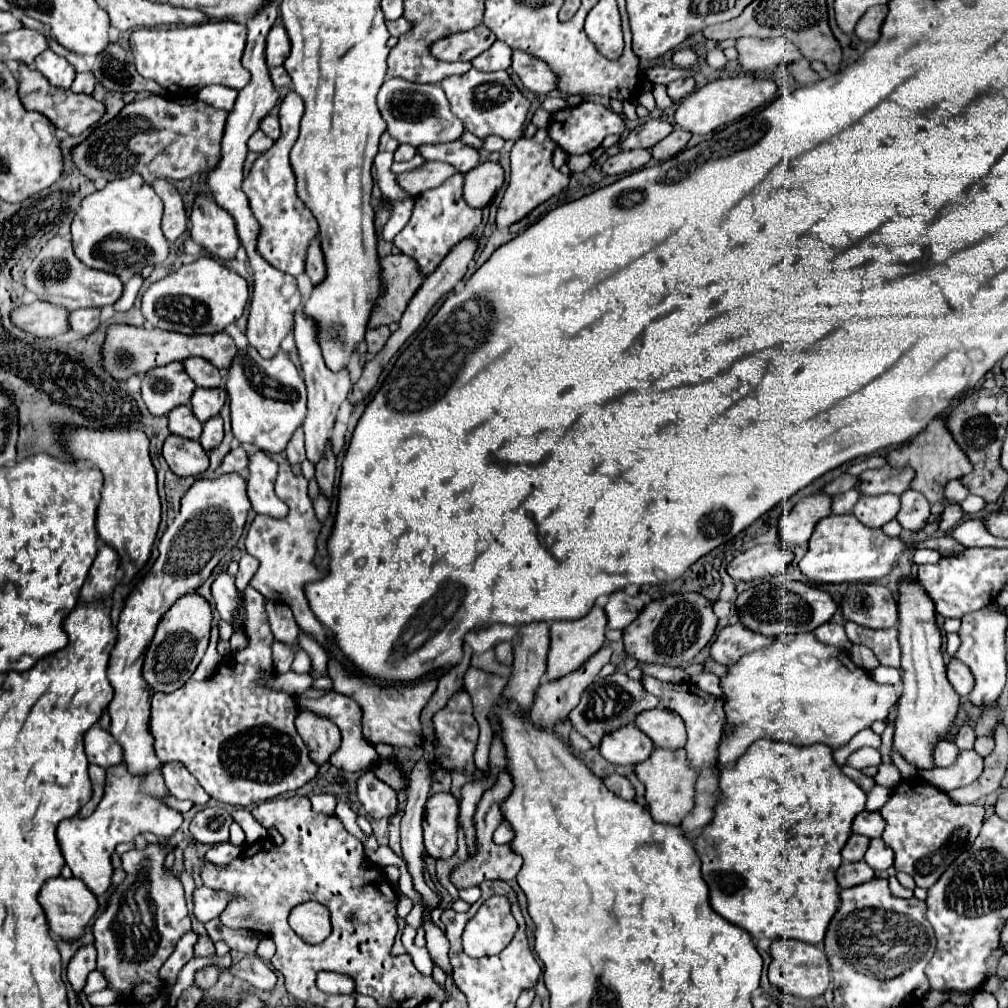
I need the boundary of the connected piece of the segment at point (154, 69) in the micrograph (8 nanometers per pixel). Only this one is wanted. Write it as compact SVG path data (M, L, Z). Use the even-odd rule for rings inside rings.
M205 22L191 28L135 30L131 34L131 50L135 56L137 72L143 78L155 80L165 90L177 94L195 94L211 84L241 90L251 78L249 72L241 66L245 38L245 24Z

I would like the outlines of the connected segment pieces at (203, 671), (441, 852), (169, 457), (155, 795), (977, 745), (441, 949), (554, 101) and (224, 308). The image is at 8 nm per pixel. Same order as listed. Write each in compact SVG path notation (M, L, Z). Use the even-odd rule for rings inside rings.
M213 626L211 629L209 645L205 652L205 655L195 672L192 674L192 678L194 680L204 680L210 675L210 672L216 669L219 665L222 658L217 651L218 641L219 630L217 626Z
M433 794L425 804L425 850L433 858L449 858L457 850L459 804L453 794Z
M171 434L163 444L163 458L177 476L199 476L209 468L209 456L197 440Z
M123 762L119 766L107 768L105 796L95 812L87 818L75 816L63 820L57 828L59 848L73 876L83 880L95 896L101 896L111 888L111 854L119 844L133 842L135 836L147 832L155 834L157 838L171 838L181 828L183 814L163 802L167 796L169 790L159 770L153 770L151 774L131 774Z
M979 736L974 743L974 750L982 757L988 756L994 749L994 739L991 736Z
M421 922L423 930L425 930L425 940L427 940L427 950L429 956L433 960L433 964L437 964L439 968L443 968L443 972L449 976L451 974L451 964L449 964L449 942L445 940L445 934L433 924L433 922Z
M547 96L545 100L543 100L543 104L541 104L549 114L555 114L555 112L559 112L559 110L565 110L569 104L565 102L565 98L557 98L557 96Z
M201 256L195 262L185 264L179 270L175 270L173 274L165 276L163 280L153 282L147 288L147 292L143 294L145 310L151 310L147 306L159 304L159 300L165 298L165 296L187 296L195 302L201 300L201 304L205 304L207 310L209 310L209 322L207 324L195 324L195 326L179 324L181 334L215 334L215 332L225 330L229 324L237 322L243 316L243 310L245 310L247 300L249 300L249 286L247 286L245 278L241 278L237 272L225 268L217 258Z

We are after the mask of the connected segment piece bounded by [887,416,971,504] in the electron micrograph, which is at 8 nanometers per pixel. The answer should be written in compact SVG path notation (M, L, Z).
M943 416L935 418L927 430L923 430L921 434L917 434L911 442L895 448L889 452L887 456L889 464L893 468L903 468L903 466L911 466L915 470L915 480L911 482L911 488L921 492L931 504L941 502L945 498L945 484L951 480L961 480L965 474L971 472L971 462L965 456L965 452L955 444L955 440L951 438L951 434L945 428Z

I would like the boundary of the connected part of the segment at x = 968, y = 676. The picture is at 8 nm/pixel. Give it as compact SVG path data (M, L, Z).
M957 658L947 664L947 678L959 696L967 696L973 690L973 674Z

